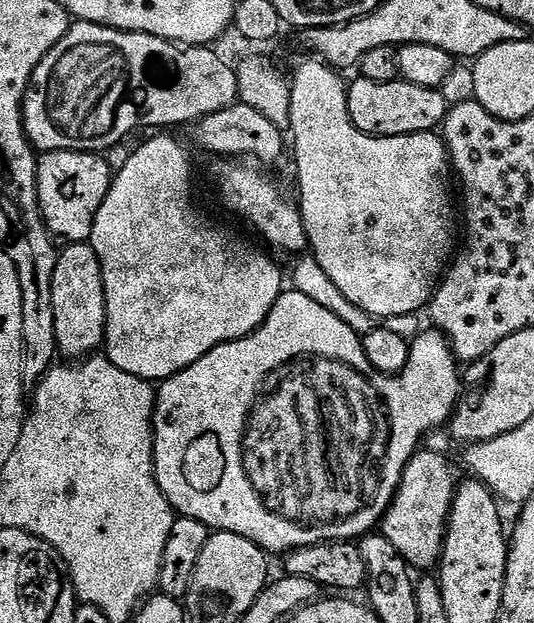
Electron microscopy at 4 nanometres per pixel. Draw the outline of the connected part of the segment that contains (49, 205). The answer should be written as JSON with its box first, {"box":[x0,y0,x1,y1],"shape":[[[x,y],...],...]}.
{"box":[37,150,115,242],"shape":[[[51,150],[42,153],[37,159],[37,191],[39,192],[39,208],[45,221],[45,227],[49,229],[54,239],[70,242],[88,242],[91,236],[91,228],[95,224],[95,216],[103,204],[103,200],[109,191],[109,185],[113,183],[115,174],[104,162],[102,155],[88,150]]]}

